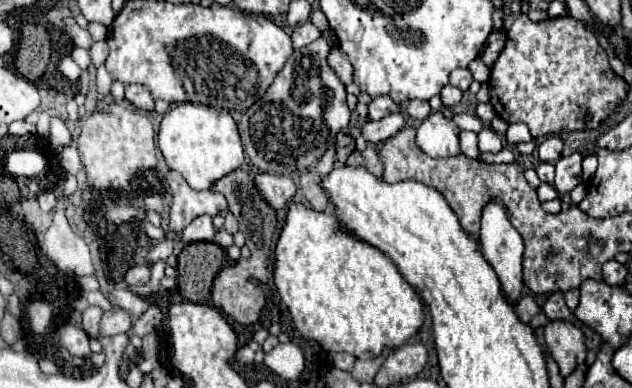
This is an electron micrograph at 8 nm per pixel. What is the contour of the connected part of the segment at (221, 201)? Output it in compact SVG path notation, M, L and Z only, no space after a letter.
M176 171L168 173L168 183L170 189L174 193L174 201L170 207L170 227L174 231L182 231L192 219L200 217L200 215L210 215L216 217L218 213L226 211L226 199L222 193L218 191L194 191L186 179L182 179L182 175L178 175Z

